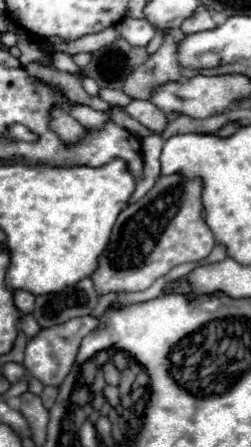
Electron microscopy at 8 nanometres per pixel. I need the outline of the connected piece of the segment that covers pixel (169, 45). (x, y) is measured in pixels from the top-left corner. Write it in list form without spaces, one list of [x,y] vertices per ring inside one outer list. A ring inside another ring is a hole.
[[[180,29],[168,31],[162,47],[140,67],[128,81],[124,81],[124,93],[132,99],[148,99],[152,97],[154,89],[168,83],[168,81],[182,81],[180,67],[176,61],[176,41],[184,39]]]

